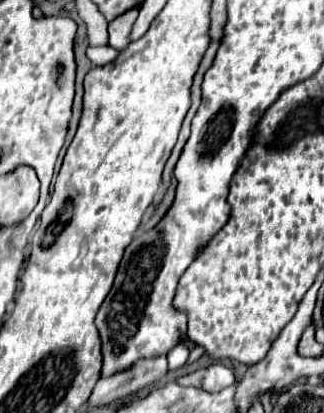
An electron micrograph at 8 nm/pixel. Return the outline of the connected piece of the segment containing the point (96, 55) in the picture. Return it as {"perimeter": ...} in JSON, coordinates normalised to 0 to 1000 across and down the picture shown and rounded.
{"perimeter":[[[318,109],[318,114],[269,114],[262,133],[287,157],[330,157],[367,133],[367,123],[336,109]]]}

